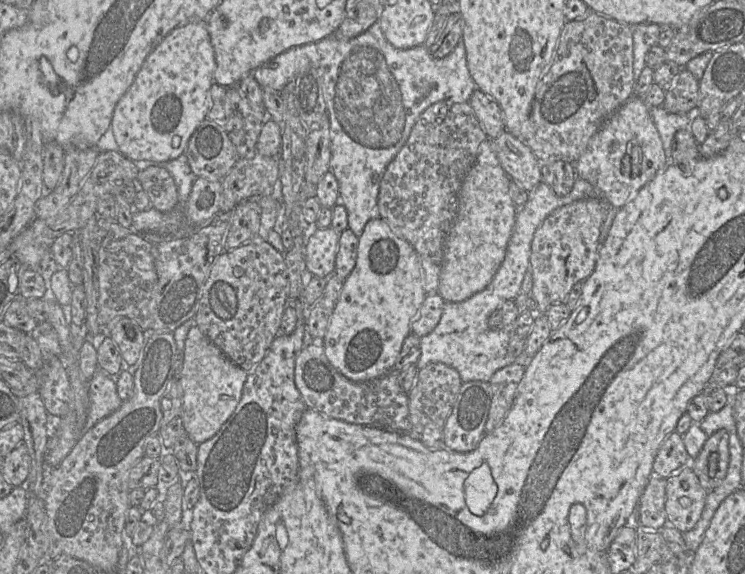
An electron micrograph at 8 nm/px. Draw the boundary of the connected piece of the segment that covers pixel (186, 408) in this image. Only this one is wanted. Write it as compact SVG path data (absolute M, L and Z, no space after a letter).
M196 325L190 328L179 380L183 392L183 426L191 441L198 445L217 434L235 411L247 375L247 371L233 363Z

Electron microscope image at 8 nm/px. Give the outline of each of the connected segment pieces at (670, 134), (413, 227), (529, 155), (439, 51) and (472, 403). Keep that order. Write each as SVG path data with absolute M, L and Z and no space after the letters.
M656 106L650 108L650 112L660 135L665 154L670 158L675 134L689 127L690 123L698 117L697 108L686 113L671 113L662 106Z
M437 102L419 116L408 140L388 165L380 183L379 217L395 227L394 234L406 240L417 252L423 268L426 295L438 295L445 241L457 216L459 191L464 178L476 161L480 144L486 138L488 137L468 102Z
M503 131L492 142L502 169L517 185L529 192L542 182L542 164L520 139Z
M460 13L451 15L446 20L445 26L436 24L433 32L428 35L424 46L429 54L437 59L441 59L450 54L462 39L463 19Z
M489 382L463 383L443 426L443 446L459 453L475 450L485 435L491 401Z

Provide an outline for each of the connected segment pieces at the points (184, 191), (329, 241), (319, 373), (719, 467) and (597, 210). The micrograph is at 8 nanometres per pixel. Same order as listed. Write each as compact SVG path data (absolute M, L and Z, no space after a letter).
M184 153L173 160L166 162L139 161L135 164L141 169L149 166L159 166L165 168L173 177L179 193L179 205L185 205L192 191L193 183L196 180L186 155Z
M313 227L305 243L305 264L314 276L328 278L335 272L340 233L332 227Z
M316 344L305 345L295 360L294 380L306 408L313 409L327 417L338 419L352 424L368 426L399 434L414 434L409 418L409 399L398 383L396 371L392 370L385 375L363 382L355 382L335 369L326 357L324 346Z
M722 429L709 436L699 455L691 459L690 466L707 492L725 478L729 457L729 433Z
M600 197L574 201L554 210L535 231L531 242L531 294L536 314L546 313L555 303L565 302L572 287L585 281L594 271L600 249L601 228L608 205Z

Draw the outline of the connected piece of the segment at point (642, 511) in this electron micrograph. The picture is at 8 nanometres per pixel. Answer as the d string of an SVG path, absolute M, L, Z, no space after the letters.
M652 475L639 500L638 524L644 530L657 531L668 523L665 510L666 478Z

